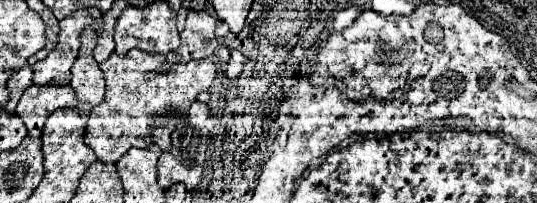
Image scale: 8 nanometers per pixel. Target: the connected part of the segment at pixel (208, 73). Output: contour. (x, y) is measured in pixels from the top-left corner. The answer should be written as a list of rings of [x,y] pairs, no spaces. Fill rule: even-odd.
[[[131,49],[125,55],[111,53],[111,57],[101,63],[101,71],[107,81],[105,97],[103,101],[91,111],[89,123],[85,127],[85,145],[89,145],[99,161],[105,161],[109,165],[115,165],[131,147],[145,147],[149,143],[157,143],[163,151],[171,147],[171,133],[177,125],[183,123],[187,117],[187,111],[195,97],[201,91],[207,91],[215,79],[215,65],[211,59],[203,61],[189,61],[189,63],[175,63],[167,73],[157,73],[161,67],[161,55],[159,53],[145,53],[139,49]]]

